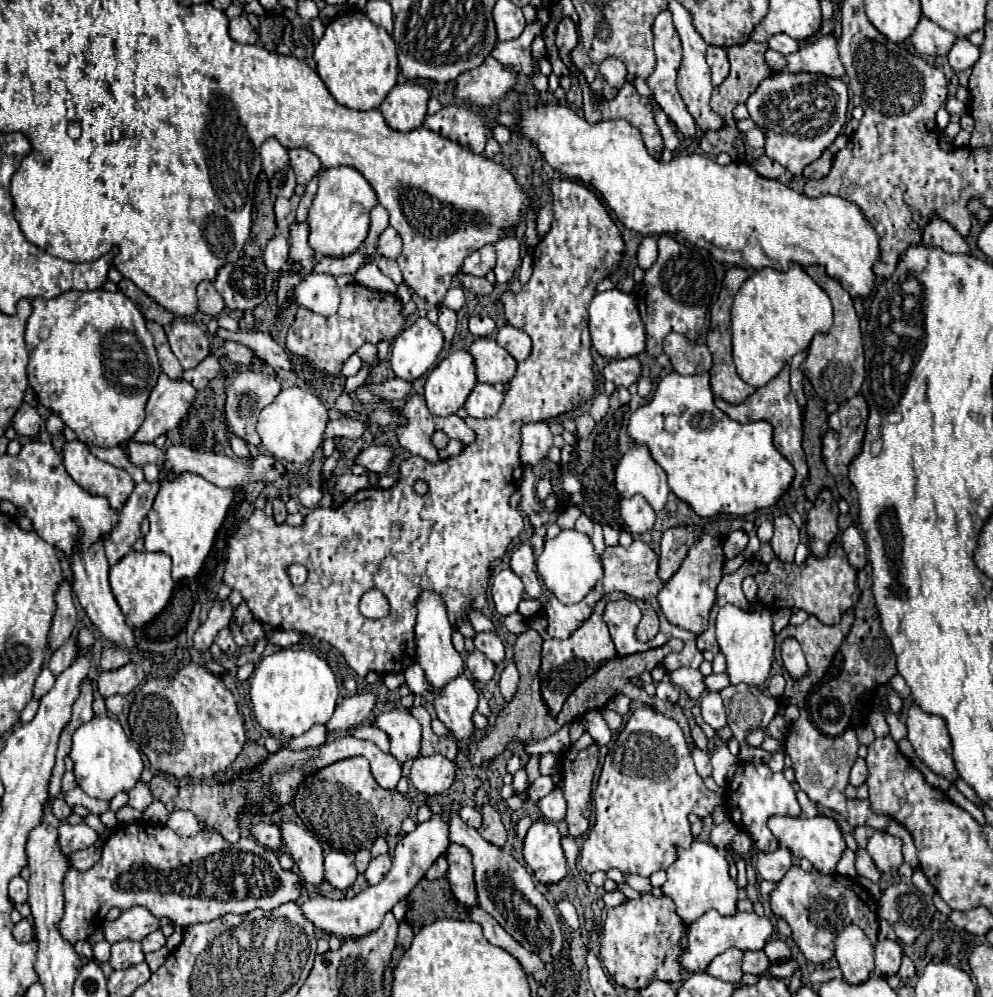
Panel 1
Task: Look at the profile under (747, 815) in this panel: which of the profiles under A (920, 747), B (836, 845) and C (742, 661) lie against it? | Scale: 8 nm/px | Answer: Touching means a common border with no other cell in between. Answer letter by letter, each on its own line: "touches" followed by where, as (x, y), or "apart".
A: apart
B: touches (770, 828)
C: apart

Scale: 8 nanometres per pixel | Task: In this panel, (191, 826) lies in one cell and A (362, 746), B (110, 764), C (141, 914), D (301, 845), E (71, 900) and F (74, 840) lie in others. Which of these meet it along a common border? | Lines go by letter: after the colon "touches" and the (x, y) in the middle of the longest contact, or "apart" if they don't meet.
A: touches (191, 812)
B: apart
C: apart
D: apart
E: touches (181, 835)
F: apart

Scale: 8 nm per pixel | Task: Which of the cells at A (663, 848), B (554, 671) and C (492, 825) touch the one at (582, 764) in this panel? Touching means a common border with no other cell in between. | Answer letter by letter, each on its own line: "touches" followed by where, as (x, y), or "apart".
A: touches (592, 799)
B: apart
C: apart

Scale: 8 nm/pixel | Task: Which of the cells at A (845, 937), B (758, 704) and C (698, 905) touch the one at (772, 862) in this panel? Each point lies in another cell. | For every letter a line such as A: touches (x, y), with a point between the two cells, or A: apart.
A: apart
B: apart
C: apart

